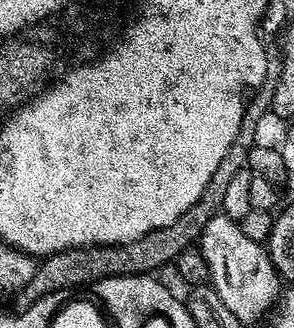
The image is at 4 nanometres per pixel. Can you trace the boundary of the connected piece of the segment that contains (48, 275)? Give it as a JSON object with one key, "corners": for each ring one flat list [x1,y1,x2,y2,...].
{"corners":[[267,67,266,80,246,101,246,113,242,119,240,130,236,134,236,142,232,142,232,146,228,146,228,154,224,154,224,162,220,162,220,166,216,166,216,174,212,174,208,186,204,186,204,194,200,194,200,198,196,198,194,204,187,204,184,214,180,214,180,218,176,218,176,222,172,222,172,226,152,230,148,234,144,234,144,238,131,244,107,244,53,252,39,263,38,269,32,275,32,280,17,291,16,299,19,300,19,305,35,304,40,297,52,294,56,290,64,290,65,288,81,290,94,284,97,280,103,280,109,276,144,276,157,273,159,271,157,268,162,268,165,264,166,267,173,265,174,259,181,252,197,245,204,226,214,216,219,215,228,182,231,178,236,178,236,174,246,168,249,150,256,144,254,135,258,132,258,123,270,112,272,90,277,78,278,68]]}

